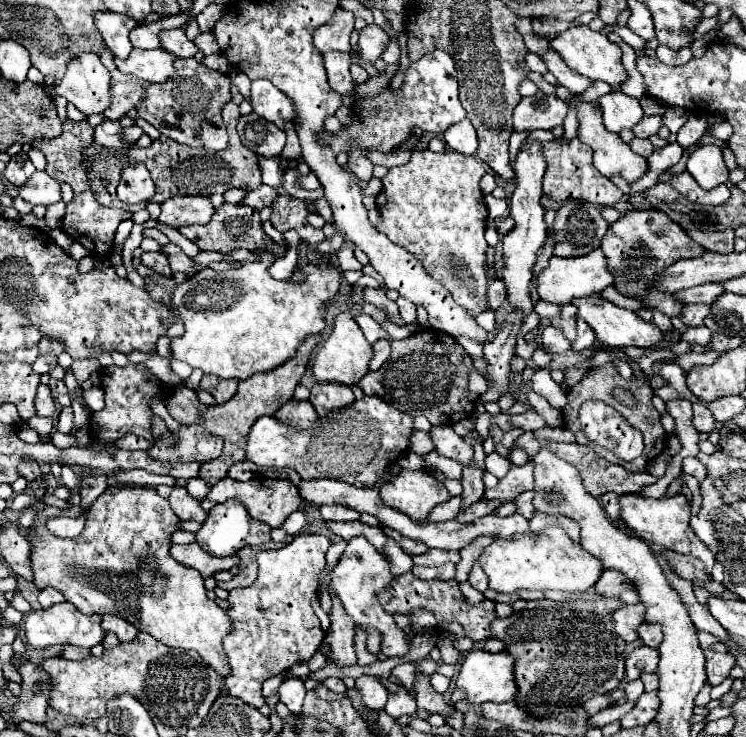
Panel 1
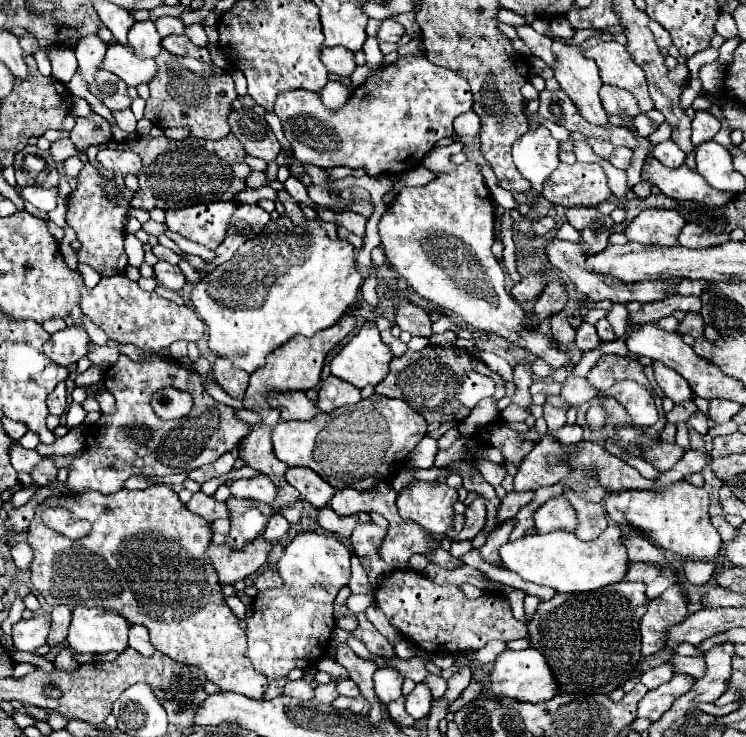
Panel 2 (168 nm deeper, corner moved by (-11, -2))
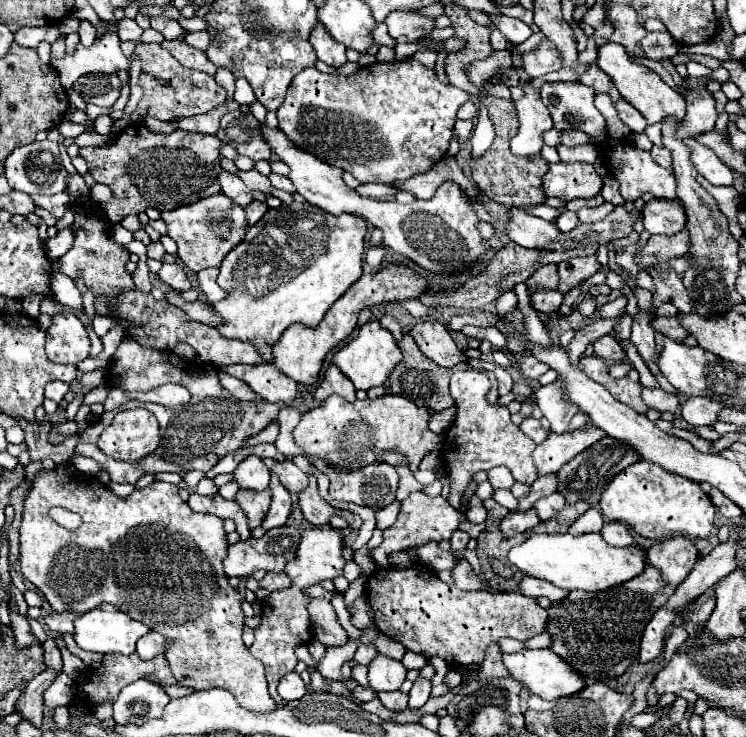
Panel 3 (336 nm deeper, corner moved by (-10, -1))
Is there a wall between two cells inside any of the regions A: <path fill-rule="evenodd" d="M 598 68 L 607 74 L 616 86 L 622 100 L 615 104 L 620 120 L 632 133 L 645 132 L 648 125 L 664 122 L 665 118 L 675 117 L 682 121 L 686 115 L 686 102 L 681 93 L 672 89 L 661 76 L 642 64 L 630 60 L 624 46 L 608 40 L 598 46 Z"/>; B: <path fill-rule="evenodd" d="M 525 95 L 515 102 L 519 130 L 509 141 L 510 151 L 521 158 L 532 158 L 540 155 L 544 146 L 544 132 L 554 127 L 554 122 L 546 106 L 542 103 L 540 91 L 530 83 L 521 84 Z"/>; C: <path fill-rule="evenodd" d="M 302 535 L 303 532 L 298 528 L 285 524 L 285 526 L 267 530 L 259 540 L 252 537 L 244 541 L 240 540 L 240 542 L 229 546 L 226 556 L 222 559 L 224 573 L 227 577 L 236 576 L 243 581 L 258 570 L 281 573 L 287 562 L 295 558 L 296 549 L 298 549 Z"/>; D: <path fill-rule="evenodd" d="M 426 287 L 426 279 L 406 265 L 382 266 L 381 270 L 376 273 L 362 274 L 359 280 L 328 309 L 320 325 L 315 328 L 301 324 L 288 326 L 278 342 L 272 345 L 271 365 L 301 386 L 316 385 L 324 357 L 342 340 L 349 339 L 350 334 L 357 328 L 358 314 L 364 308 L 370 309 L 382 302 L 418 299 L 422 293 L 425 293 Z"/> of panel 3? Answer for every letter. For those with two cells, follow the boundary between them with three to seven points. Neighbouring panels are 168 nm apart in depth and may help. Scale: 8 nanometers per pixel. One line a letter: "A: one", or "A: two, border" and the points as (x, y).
A: two, border (622, 99), (625, 99), (649, 124)
B: one
C: one
D: one

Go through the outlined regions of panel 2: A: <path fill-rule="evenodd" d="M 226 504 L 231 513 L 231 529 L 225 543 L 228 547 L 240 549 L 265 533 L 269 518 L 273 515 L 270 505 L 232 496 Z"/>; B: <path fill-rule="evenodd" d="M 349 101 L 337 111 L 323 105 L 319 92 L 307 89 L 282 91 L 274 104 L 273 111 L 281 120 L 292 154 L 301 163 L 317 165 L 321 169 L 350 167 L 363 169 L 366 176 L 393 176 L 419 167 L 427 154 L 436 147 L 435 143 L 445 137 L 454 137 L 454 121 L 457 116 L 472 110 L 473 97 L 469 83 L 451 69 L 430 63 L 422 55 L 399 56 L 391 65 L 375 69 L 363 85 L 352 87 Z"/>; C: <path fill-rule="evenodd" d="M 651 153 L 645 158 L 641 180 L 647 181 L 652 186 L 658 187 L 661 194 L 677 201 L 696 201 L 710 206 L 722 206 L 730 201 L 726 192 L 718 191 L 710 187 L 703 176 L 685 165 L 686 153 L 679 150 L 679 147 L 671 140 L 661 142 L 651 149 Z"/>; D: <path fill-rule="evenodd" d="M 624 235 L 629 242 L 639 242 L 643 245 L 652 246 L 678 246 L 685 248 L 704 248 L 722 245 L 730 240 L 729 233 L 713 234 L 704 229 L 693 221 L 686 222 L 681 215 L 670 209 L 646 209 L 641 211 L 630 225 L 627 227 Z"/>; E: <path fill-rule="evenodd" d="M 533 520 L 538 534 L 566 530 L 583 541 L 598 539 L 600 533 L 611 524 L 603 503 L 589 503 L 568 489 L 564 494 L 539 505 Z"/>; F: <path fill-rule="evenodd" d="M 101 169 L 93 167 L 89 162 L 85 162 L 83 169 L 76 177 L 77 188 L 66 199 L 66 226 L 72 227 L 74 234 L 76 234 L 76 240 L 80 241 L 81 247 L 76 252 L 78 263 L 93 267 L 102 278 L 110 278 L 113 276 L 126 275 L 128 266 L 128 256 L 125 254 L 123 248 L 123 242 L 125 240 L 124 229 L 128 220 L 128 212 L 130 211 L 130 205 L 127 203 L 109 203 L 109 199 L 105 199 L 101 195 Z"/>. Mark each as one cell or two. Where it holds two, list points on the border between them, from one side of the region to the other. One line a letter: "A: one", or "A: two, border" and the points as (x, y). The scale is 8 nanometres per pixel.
A: one
B: one
C: two, border (651, 152), (660, 162), (667, 166), (674, 167), (684, 164)
D: two, border (686, 222), (676, 239), (677, 245)
E: two, border (564, 494), (575, 513), (575, 523), (572, 531)
F: one

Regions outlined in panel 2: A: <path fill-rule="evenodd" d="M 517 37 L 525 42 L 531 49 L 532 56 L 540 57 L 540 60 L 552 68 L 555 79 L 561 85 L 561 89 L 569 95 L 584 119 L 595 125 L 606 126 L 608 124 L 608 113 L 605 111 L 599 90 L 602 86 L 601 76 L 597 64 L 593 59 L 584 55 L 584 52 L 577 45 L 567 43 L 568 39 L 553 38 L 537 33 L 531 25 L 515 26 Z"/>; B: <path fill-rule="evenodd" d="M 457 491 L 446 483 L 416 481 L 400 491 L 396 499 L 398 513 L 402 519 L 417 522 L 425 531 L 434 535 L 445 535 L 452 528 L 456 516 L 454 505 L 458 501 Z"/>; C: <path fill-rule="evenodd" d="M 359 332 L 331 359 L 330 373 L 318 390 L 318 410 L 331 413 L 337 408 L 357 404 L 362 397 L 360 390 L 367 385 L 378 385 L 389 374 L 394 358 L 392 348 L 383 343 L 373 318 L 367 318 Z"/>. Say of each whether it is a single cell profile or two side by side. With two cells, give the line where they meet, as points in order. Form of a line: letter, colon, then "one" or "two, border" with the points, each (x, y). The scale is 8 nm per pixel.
A: two, border (552, 39), (550, 52), (555, 59), (552, 67)
B: one
C: two, border (331, 374), (346, 381), (360, 389)

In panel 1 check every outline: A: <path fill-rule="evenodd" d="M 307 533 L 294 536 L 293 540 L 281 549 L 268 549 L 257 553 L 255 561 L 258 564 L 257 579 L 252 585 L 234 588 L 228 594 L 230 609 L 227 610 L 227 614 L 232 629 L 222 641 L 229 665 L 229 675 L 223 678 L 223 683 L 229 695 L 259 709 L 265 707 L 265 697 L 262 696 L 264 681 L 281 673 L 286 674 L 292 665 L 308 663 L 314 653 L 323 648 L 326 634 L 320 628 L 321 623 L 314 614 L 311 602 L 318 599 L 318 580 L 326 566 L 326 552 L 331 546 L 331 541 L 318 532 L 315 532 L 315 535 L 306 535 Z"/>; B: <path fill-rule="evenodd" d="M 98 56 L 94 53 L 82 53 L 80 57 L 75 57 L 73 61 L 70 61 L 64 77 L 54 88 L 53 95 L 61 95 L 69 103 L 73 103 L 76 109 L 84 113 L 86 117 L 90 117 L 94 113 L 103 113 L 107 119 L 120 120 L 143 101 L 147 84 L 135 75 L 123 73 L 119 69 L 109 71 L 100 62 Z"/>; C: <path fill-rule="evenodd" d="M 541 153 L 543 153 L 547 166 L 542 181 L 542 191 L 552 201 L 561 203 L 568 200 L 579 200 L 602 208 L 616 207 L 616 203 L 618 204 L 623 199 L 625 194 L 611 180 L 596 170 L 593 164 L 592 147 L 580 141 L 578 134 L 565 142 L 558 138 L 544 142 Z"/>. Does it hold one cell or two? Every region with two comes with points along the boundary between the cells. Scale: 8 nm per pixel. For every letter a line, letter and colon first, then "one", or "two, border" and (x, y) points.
A: one
B: two, border (111, 71), (109, 73), (111, 102), (104, 113)
C: one

